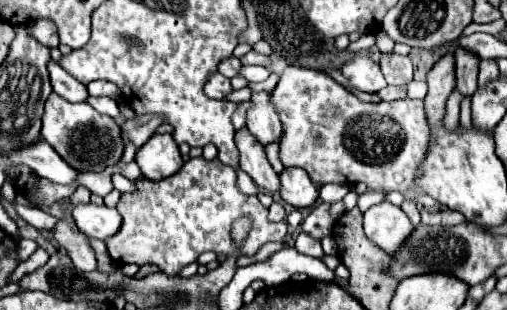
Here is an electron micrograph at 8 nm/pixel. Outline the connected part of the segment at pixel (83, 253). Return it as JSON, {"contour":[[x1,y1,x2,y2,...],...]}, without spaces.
{"contour":[[56,202,56,204,54,204,52,208,48,208,46,212,58,218,58,224,56,224,56,228,52,230,52,234,54,234,54,240,58,242,58,246,68,252,72,264,74,264,78,270,82,270,82,272,92,272,92,270,96,270,96,258,94,258,92,248,90,248,88,242,86,242,86,236,78,232,78,228,74,226,74,222,66,222,66,220,64,220,64,214,62,214,60,204]]}

